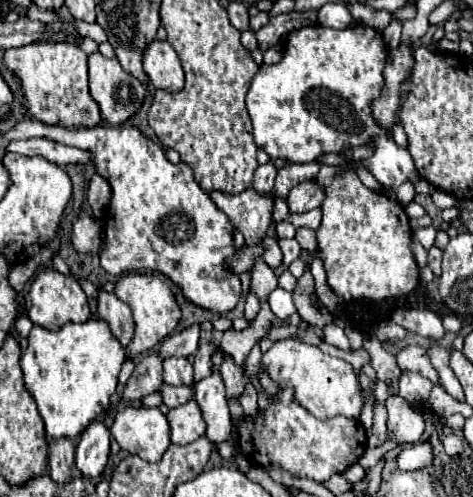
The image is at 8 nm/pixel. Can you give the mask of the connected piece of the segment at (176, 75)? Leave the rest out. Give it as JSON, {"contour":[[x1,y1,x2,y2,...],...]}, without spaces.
{"contour":[[152,41,144,53,144,71,156,89,176,93,184,87,184,71,168,41]]}

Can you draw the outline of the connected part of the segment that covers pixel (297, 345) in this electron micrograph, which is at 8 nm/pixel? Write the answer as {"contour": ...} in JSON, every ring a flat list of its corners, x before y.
{"contour":[[286,339,278,341,262,355,262,367,268,369,268,375,276,381,278,387,296,387,296,401,318,419,330,419,336,415,356,419,360,415,364,401,360,397,358,379,352,365,344,359,326,355,318,347]]}

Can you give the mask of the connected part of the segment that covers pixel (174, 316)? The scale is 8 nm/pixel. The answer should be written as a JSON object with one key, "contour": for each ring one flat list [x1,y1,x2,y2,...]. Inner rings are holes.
{"contour":[[128,273,122,279,118,279,114,295,118,299,122,299,126,305,130,305,132,313,134,313,134,323,136,323,136,333,132,343,126,347,126,355,132,359,134,355,148,351,152,347,156,347,164,337,168,337,178,321,180,321,180,307,170,291,170,287,156,275,148,275,148,273]]}

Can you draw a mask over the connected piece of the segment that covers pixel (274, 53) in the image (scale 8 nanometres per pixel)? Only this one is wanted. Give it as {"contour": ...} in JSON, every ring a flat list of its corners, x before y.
{"contour":[[277,44,270,47,268,51,263,54,263,63,267,65,278,63,283,57,283,46]]}

